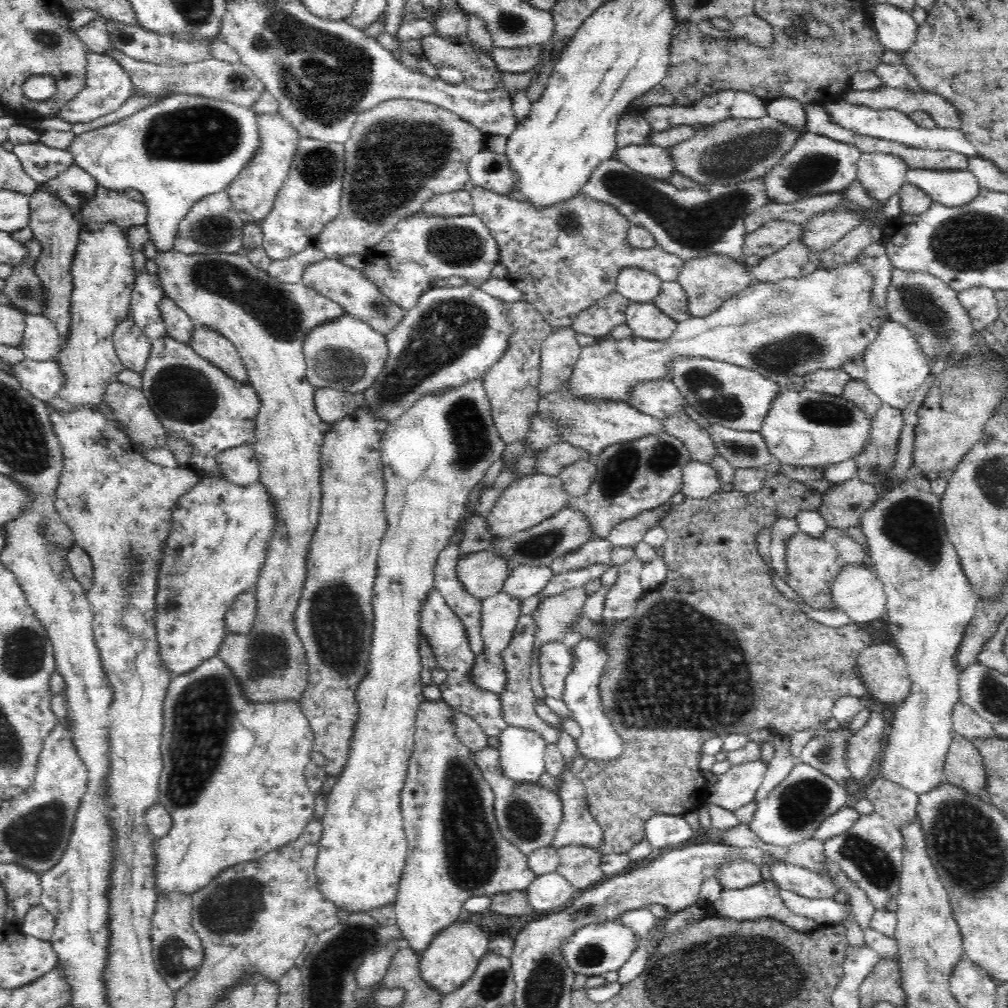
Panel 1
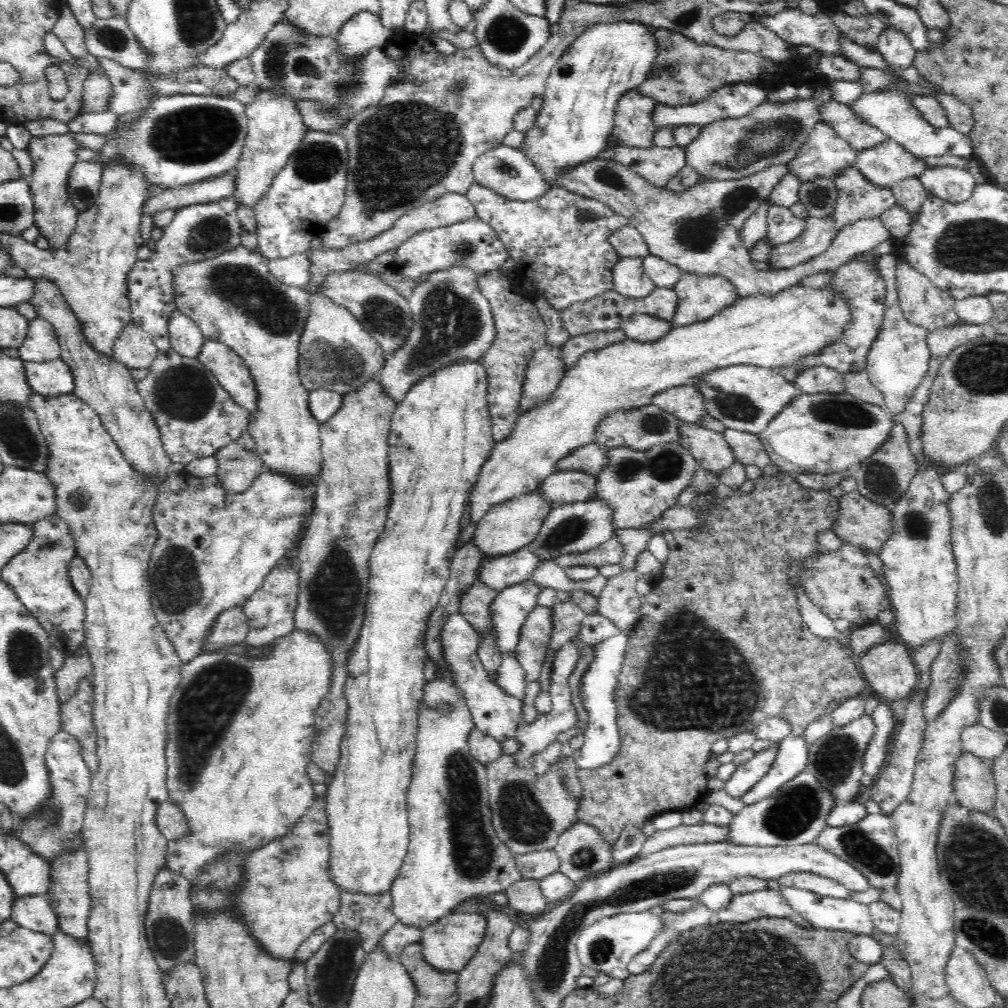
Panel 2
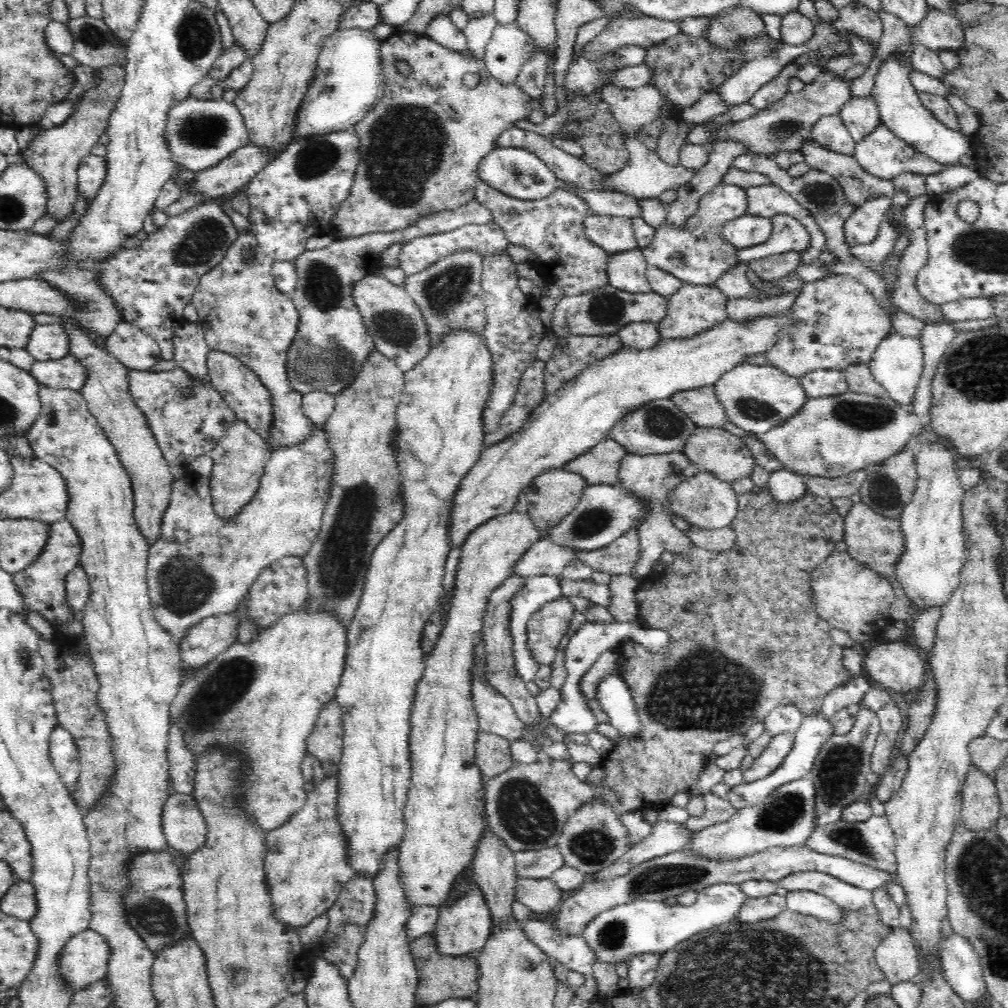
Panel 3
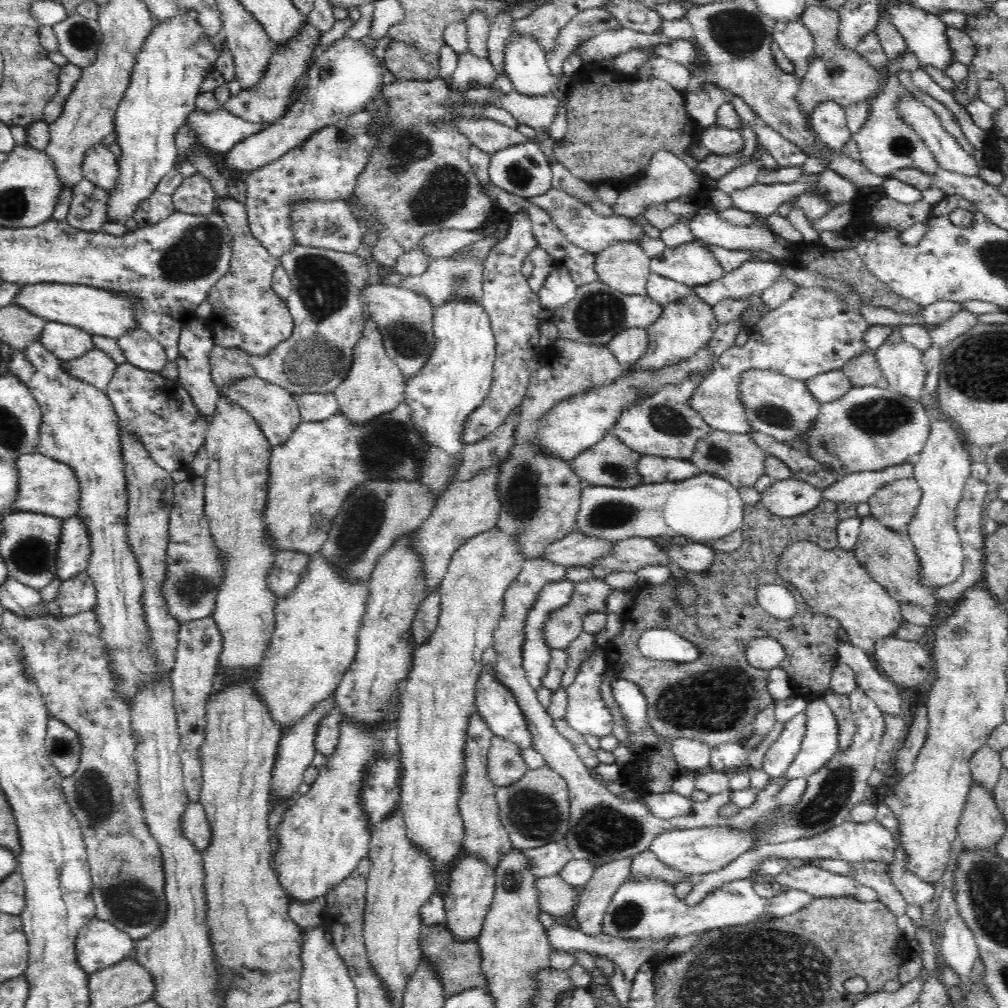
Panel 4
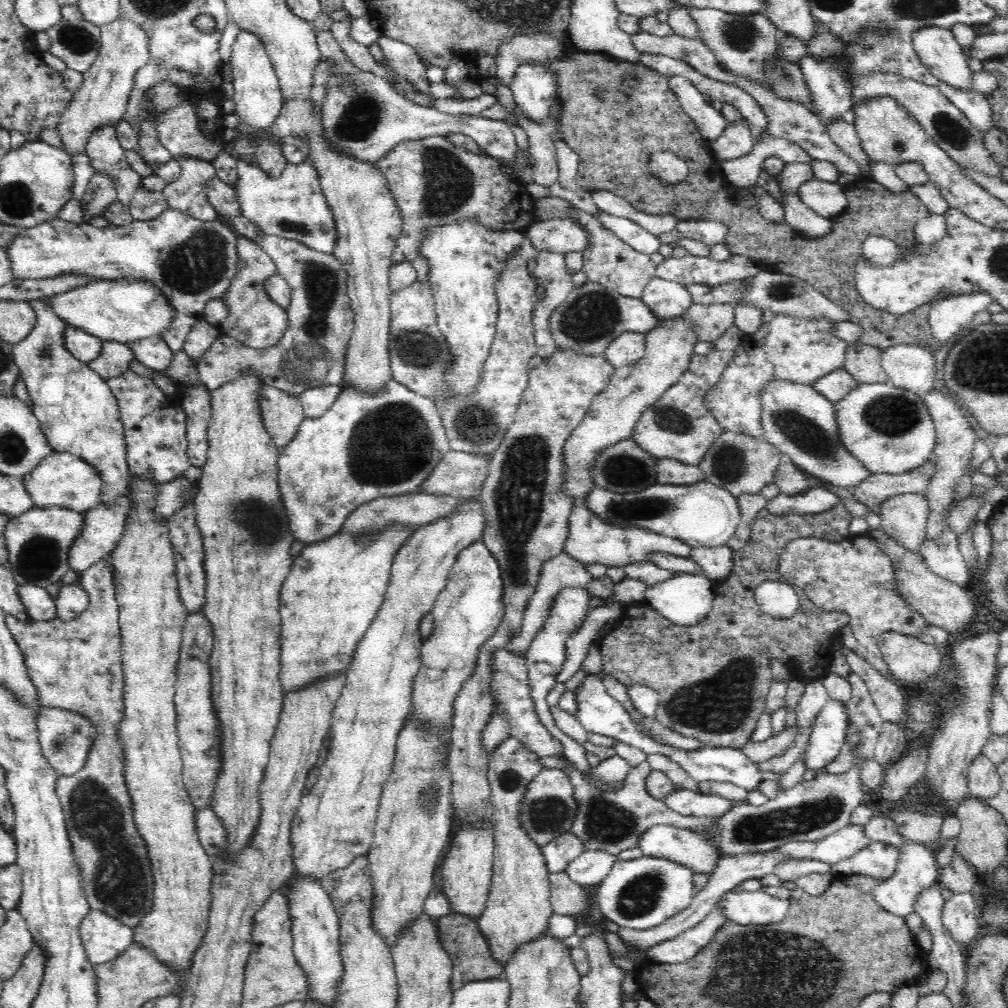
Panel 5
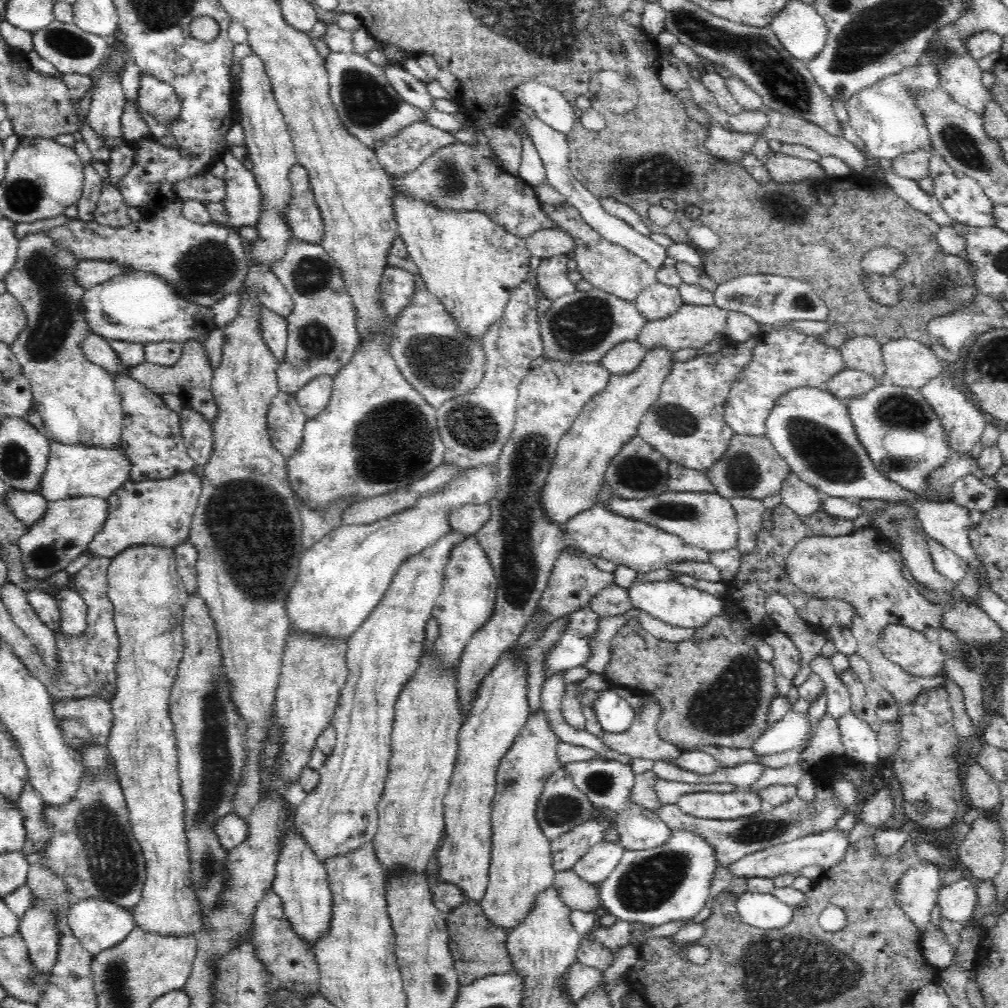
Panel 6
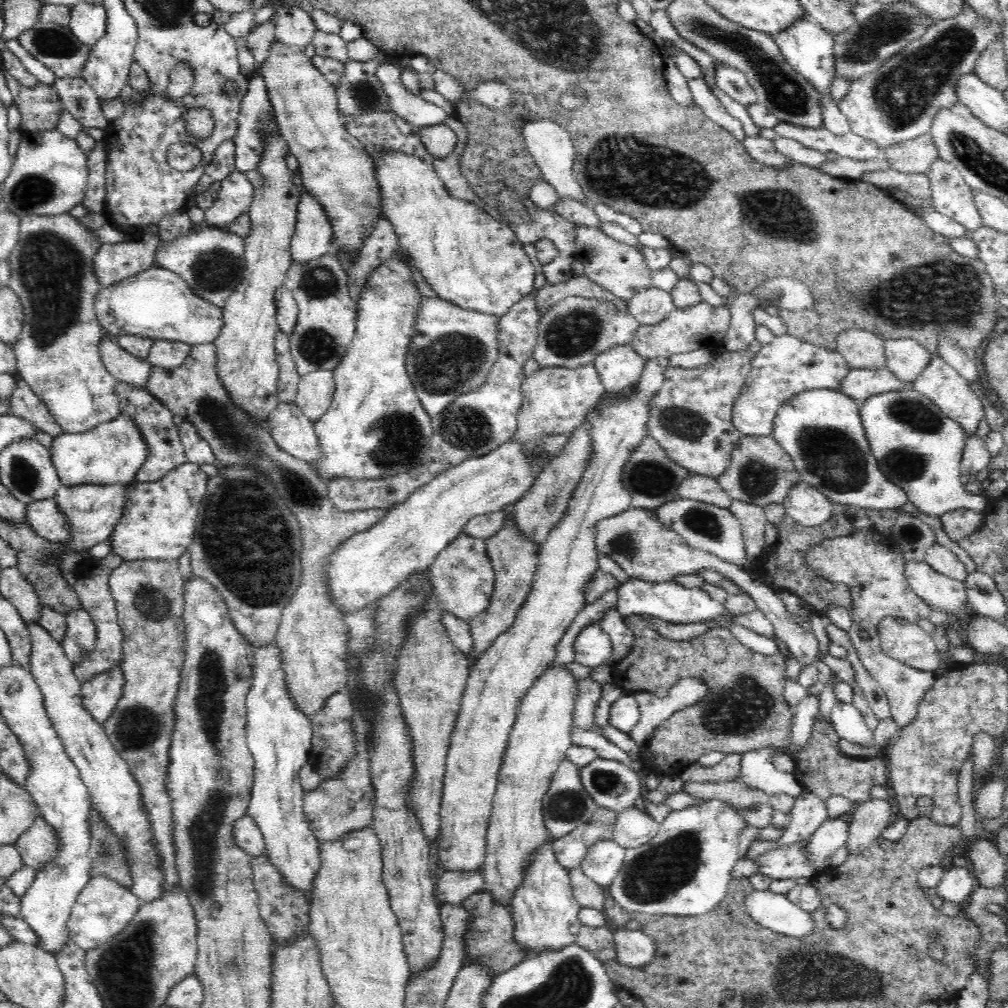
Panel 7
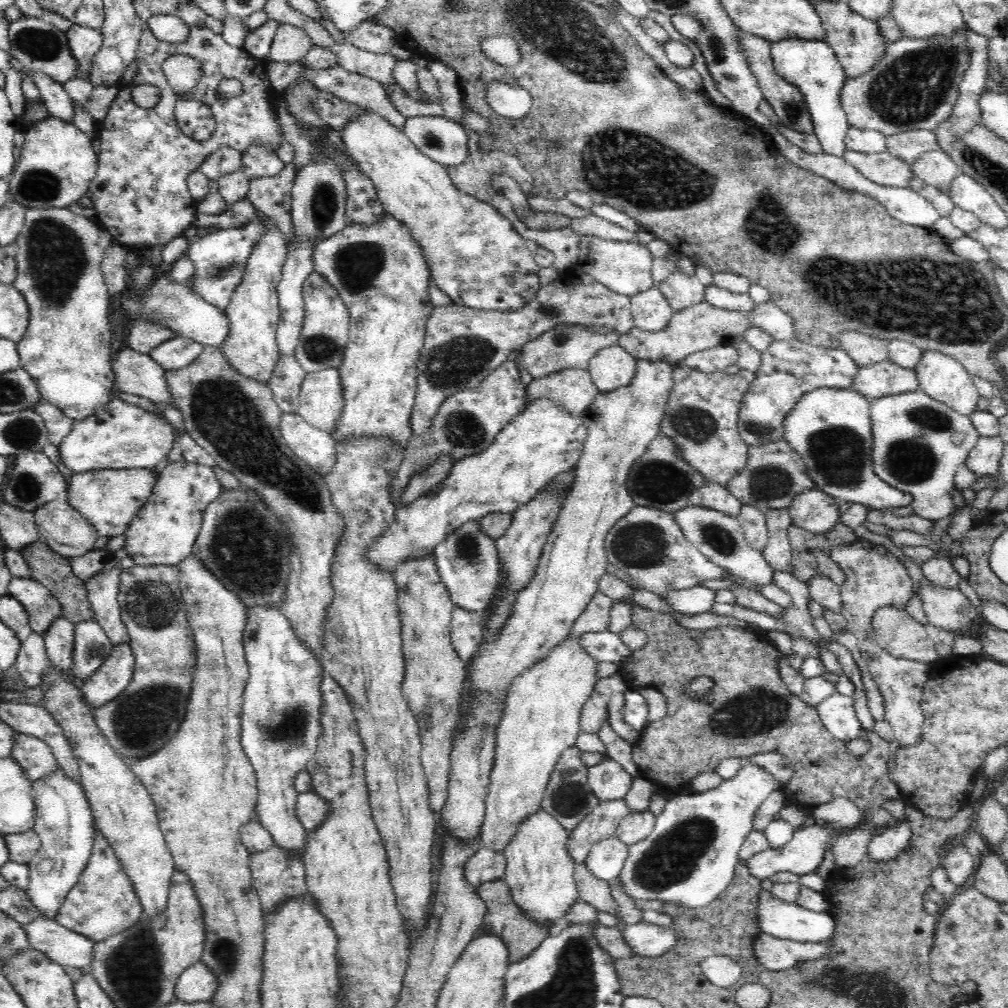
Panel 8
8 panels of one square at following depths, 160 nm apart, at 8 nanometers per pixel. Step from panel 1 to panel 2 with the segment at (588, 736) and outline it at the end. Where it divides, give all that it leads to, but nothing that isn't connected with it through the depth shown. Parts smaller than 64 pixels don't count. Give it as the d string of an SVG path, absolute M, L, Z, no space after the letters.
M620 631L614 636L593 644L593 657L579 684L579 695L587 714L584 744L574 752L578 769L595 770L613 762L620 755L623 739L617 725L617 708L613 701L613 690L617 685L617 674L621 669L628 635Z

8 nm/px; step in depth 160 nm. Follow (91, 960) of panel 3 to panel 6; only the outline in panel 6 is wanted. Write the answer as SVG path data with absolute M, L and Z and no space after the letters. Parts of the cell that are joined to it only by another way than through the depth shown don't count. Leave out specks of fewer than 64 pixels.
M95 898L76 901L74 906L72 906L72 910L70 910L68 923L70 923L72 932L82 943L85 950L93 954L93 956L118 946L120 942L124 942L135 927L132 912L127 912L127 910L107 900L95 900Z

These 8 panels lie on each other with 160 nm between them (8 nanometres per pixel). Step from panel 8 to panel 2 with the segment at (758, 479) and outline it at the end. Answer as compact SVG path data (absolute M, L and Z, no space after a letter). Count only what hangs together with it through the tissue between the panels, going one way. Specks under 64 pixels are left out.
M679 422L677 426L679 443L687 448L698 465L716 473L724 470L735 460L725 443L723 434L693 422Z

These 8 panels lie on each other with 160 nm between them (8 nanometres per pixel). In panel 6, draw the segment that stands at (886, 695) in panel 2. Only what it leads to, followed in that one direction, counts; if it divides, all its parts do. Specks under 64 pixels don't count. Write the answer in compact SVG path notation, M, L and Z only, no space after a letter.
M888 624L880 633L883 655L904 672L914 676L936 676L947 657L939 641L929 641L925 633L900 624Z

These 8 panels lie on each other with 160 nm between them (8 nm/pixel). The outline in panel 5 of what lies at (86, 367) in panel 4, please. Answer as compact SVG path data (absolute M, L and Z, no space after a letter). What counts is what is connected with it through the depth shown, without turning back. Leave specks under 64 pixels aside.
M103 341L96 358L87 362L87 366L104 381L124 374L129 369L133 354L129 345L122 342Z

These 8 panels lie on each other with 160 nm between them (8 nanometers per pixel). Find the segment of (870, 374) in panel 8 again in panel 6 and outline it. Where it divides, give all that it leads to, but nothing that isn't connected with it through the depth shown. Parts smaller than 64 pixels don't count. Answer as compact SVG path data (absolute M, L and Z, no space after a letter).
M844 369L825 382L824 390L838 398L840 402L847 404L854 398L866 394L874 386L878 386L880 381L873 380L869 374L859 370Z

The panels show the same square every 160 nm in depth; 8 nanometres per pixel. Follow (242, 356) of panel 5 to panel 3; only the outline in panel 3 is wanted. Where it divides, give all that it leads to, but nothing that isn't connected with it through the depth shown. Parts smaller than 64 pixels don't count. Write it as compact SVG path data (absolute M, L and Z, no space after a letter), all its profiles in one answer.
M474 198L460 206L421 216L400 230L335 239L322 249L306 250L300 254L293 261L298 270L299 282L292 298L300 311L300 325L288 350L288 377L292 387L302 394L323 391L336 396L351 386L362 372L368 356L377 350L352 299L354 284L372 272L368 270L368 265L374 256L382 255L393 245L401 246L420 236L448 232L467 224L487 223L491 220L489 210Z

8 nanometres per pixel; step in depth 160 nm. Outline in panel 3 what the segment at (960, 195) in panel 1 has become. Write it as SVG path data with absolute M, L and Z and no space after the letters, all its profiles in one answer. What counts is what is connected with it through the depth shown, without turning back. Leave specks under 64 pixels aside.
M945 166L940 172L925 176L925 183L930 194L944 194L956 192L964 188L972 180L979 177L976 167Z

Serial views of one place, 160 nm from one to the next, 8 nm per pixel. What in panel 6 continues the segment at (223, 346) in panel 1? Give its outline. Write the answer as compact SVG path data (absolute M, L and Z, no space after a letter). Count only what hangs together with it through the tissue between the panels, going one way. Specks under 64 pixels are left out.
M279 392L272 398L267 412L267 425L272 444L288 458L300 444L305 422L309 418L294 394Z

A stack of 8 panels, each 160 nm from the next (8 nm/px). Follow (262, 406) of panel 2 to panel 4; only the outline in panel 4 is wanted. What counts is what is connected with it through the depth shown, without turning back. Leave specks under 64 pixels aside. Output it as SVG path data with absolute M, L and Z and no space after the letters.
M218 206L232 231L230 270L210 288L206 302L212 306L212 316L204 324L212 331L213 344L220 348L239 348L249 356L268 356L280 342L288 340L295 326L286 301L273 290L274 270L280 266L276 259L254 237L244 207Z

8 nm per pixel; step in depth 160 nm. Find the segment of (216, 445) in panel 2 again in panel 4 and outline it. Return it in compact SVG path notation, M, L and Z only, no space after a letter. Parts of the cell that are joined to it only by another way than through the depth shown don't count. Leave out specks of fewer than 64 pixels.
M128 362L116 364L105 394L117 412L119 421L130 433L136 433L142 439L156 463L168 472L189 465L204 448L214 414L200 413L179 379L171 380L160 372L142 370Z

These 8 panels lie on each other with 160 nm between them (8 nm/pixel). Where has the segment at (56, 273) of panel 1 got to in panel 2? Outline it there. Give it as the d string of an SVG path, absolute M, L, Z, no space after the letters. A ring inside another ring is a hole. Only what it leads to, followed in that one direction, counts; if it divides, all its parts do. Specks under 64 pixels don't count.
M71 131L67 134L52 134L52 136L32 136L28 144L34 159L34 172L29 184L34 205L33 219L39 234L48 241L50 250L58 250L68 244L80 214L67 191L67 178L69 170L77 161L75 150L78 147L80 146ZM34 277L32 280L34 294L30 298L30 303L34 305L38 316L50 322L57 333L61 359L69 366L75 380L73 394L92 406L100 415L106 430L112 435L130 465L146 475L152 475L154 483L164 482L172 462L163 447L156 419L139 394L137 382L130 375L129 368L114 358L99 356L91 346L88 346L75 312L64 297L63 291L53 280L49 280L48 277Z

